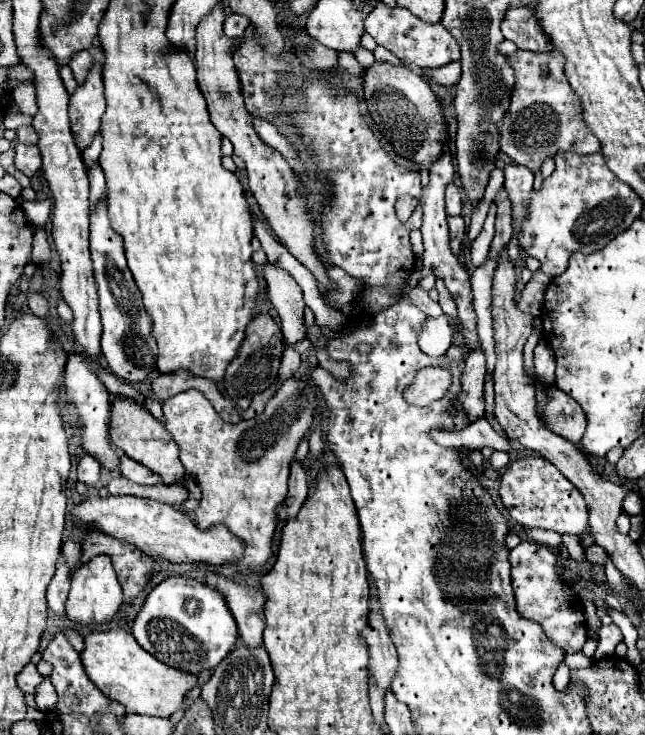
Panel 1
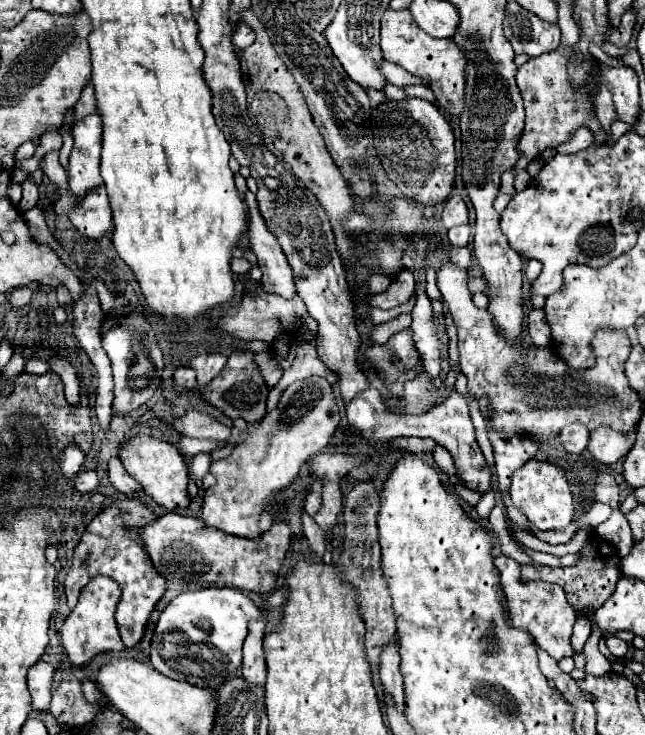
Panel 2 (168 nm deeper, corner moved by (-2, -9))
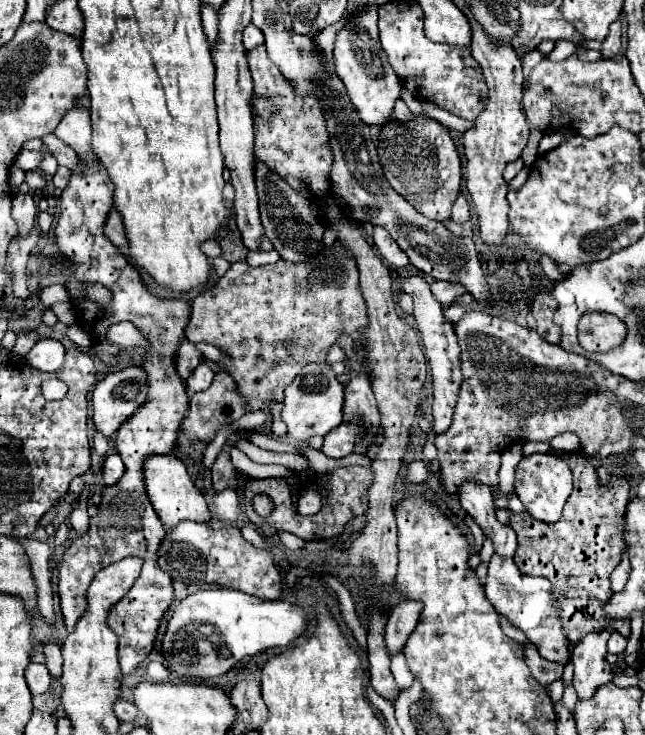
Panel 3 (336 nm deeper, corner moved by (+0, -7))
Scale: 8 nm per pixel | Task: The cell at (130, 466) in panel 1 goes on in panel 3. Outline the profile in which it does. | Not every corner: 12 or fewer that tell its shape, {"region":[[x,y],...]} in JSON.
{"region":[[117,453],[105,457],[103,481],[115,485],[123,475],[125,465]]}

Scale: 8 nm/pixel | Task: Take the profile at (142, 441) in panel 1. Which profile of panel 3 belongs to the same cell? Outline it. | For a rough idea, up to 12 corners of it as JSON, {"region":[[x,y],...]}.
{"region":[[175,455],[145,461],[149,499],[167,529],[211,513]]}

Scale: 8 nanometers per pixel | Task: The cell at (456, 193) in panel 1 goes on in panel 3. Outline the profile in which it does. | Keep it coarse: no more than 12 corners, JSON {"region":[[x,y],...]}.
{"region":[[459,193],[451,219],[457,223],[469,221],[469,203]]}

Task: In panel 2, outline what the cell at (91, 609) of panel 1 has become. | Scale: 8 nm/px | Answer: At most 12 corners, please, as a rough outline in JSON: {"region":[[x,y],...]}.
{"region":[[95,577],[61,625],[73,665],[125,647],[119,583]]}

